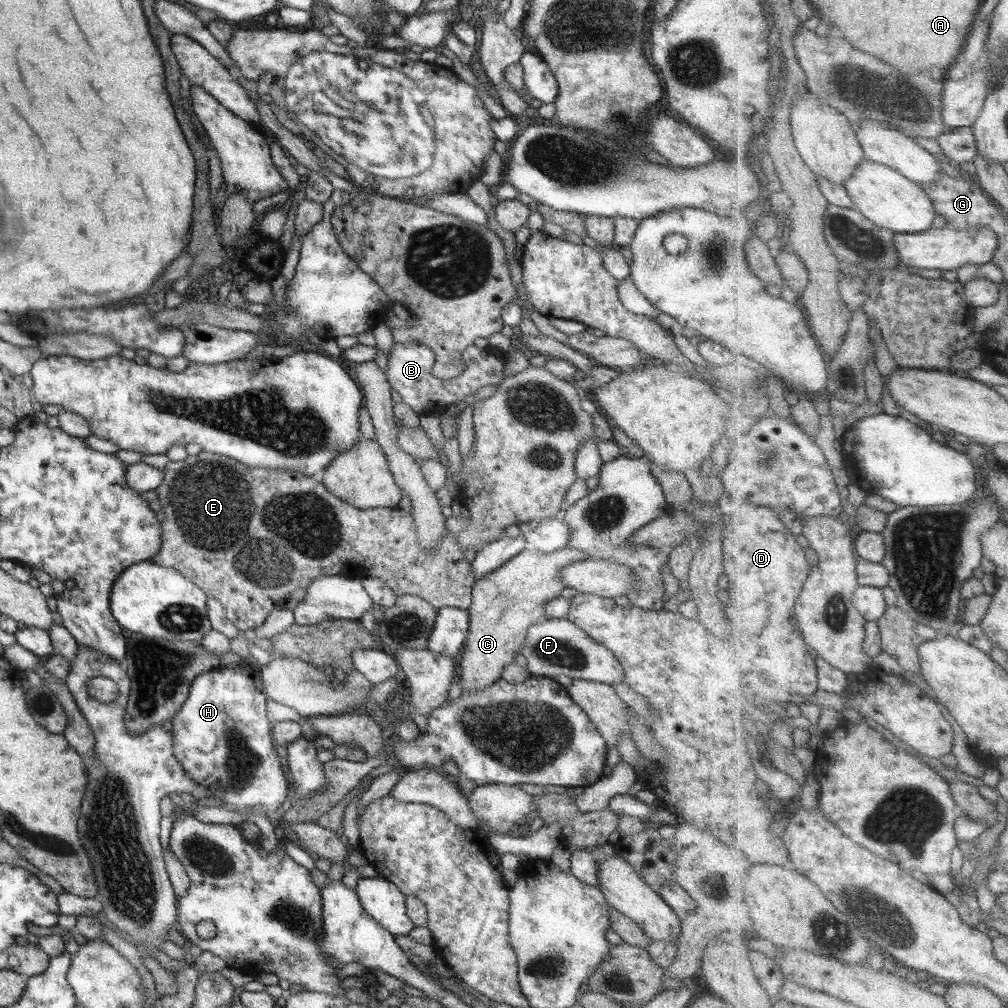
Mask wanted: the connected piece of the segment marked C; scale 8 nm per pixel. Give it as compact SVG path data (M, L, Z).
M566 547L553 553L524 550L494 572L476 579L472 587L471 605L466 610L468 634L462 660L458 664L464 692L483 690L501 678L502 669L520 654L528 628L546 621L546 602L560 597L564 589L562 568L570 566L570 562L586 559L590 559L590 555L576 547Z

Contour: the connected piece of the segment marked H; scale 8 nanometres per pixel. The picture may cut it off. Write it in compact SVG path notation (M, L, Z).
M242 662L242 665L236 665L234 668L226 668L220 666L218 669L212 669L205 673L199 674L191 683L189 688L188 698L180 708L180 711L171 719L172 721L172 735L174 736L174 757L182 764L183 770L186 771L188 777L194 779L200 785L206 785L210 789L210 796L222 799L224 803L235 813L254 812L249 810L251 807L261 807L270 818L276 817L281 810L287 806L288 798L292 793L290 778L288 774L282 770L278 754L275 752L276 746L271 737L271 726L266 715L266 704L269 702L265 694L265 687L263 686L262 675L260 671L254 669L248 663Z

